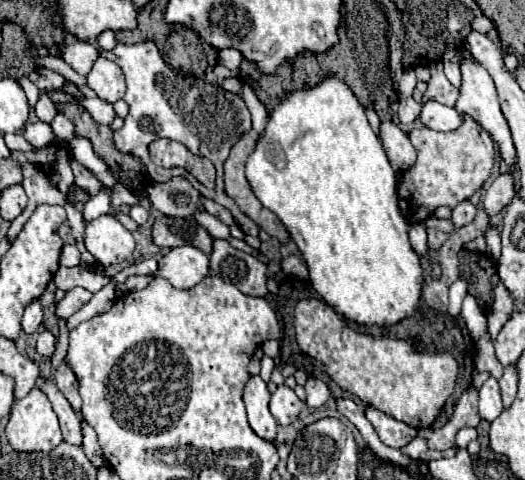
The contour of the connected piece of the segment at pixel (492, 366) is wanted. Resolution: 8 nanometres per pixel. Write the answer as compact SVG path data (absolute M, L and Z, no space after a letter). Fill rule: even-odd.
M485 332L477 340L477 356L475 356L475 366L479 372L489 372L493 378L499 378L503 374L503 366L495 356L495 340L491 338L489 332Z

